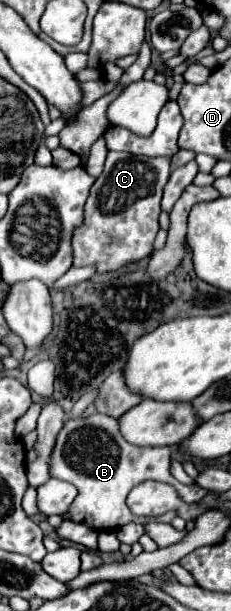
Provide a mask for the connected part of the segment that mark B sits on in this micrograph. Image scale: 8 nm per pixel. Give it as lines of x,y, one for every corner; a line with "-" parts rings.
95,413
87,419
67,421
57,435
55,449
49,457
49,473
55,479
73,483
79,493
67,513
63,513
61,517
99,531
113,531
127,523
147,523
149,519
129,513
129,507
125,505
127,493
147,479
173,485
185,503
201,501
201,497
207,493
205,489
201,489
199,485
183,485
171,475
169,453
169,447
137,447
127,443
119,433
119,421
103,413

